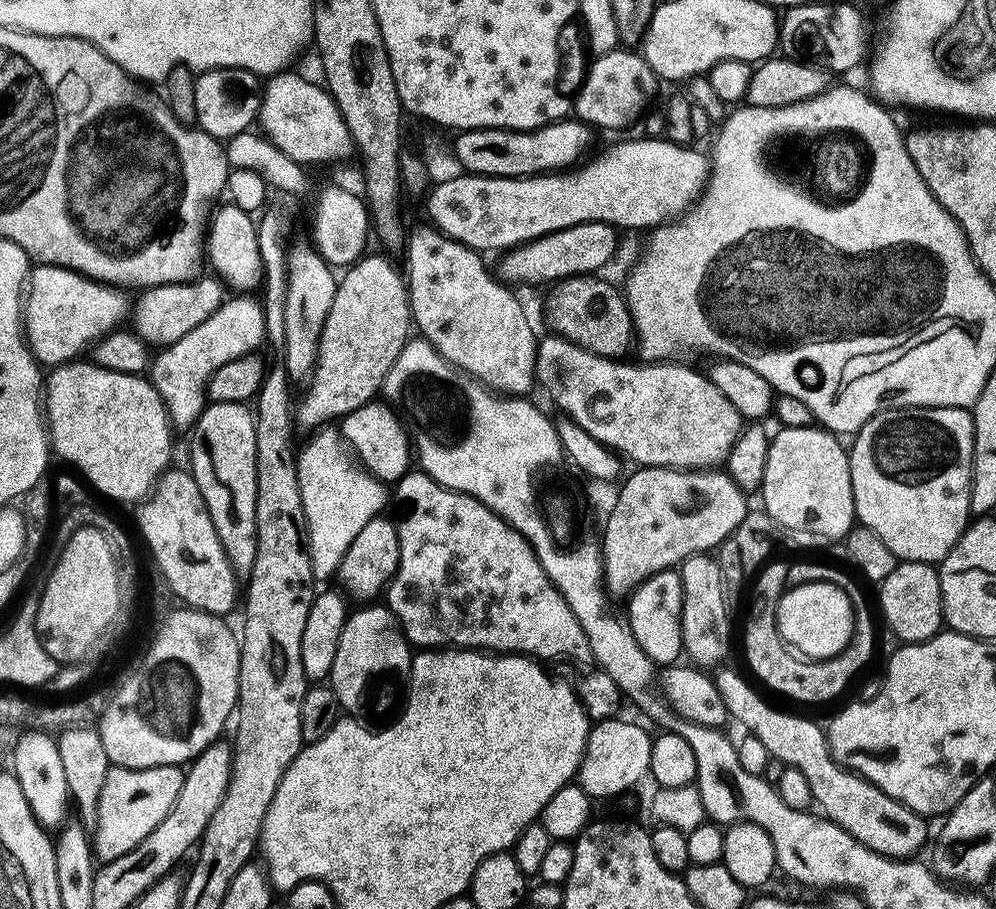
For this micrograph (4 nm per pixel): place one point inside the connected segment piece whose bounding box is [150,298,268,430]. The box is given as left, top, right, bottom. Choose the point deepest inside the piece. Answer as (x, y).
(181, 374)

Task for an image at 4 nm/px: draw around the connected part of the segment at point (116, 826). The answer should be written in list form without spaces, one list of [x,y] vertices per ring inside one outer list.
[[[113,767],[106,778],[102,790],[98,794],[100,805],[96,808],[96,836],[94,832],[94,852],[101,861],[111,862],[130,854],[150,834],[166,822],[170,810],[178,802],[178,794],[184,785],[185,773],[179,767],[175,768],[143,768],[142,770],[130,770],[129,768]]]

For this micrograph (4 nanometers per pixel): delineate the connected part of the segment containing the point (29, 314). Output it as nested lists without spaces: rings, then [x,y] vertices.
[[[41,264],[39,266],[33,267],[30,272],[30,291],[26,296],[26,335],[28,337],[28,345],[32,347],[32,352],[36,355],[36,360],[45,369],[51,370],[54,368],[61,368],[64,364],[71,364],[73,362],[79,361],[80,356],[89,351],[97,342],[104,339],[105,336],[112,335],[113,332],[117,331],[121,327],[120,324],[129,319],[130,316],[130,300],[128,304],[129,293],[127,291],[113,288],[111,284],[99,284],[97,280],[92,280],[89,276],[83,276],[80,272],[71,272],[65,268],[59,268],[58,266],[50,266],[49,264]]]

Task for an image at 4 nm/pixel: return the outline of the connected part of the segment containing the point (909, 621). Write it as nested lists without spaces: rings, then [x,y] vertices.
[[[897,563],[894,574],[879,585],[880,608],[894,635],[904,644],[924,644],[945,627],[944,595],[940,573],[930,564]]]

